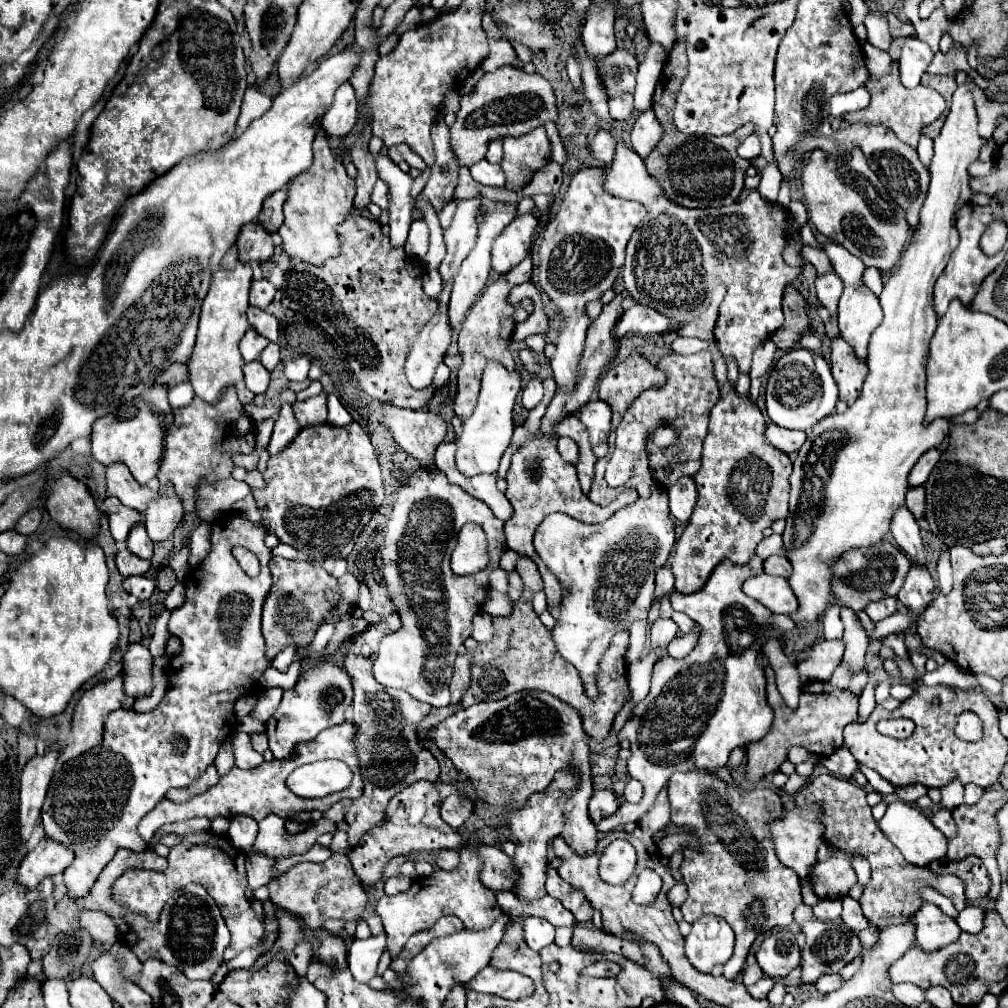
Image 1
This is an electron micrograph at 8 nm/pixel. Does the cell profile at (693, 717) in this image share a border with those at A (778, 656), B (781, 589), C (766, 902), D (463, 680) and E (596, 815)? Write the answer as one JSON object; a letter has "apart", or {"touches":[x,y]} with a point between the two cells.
{"A":{"touches":[768,637]},"B":{"touches":[752,597]},"C":{"touches":[688,771]},"D":"apart","E":{"touches":[607,817]}}

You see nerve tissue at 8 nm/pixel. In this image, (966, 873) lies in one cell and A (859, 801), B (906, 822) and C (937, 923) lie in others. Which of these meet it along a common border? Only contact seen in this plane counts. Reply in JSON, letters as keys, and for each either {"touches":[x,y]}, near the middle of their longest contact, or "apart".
{"A":{"touches":[952,874]},"B":{"touches":[937,860]},"C":"apart"}

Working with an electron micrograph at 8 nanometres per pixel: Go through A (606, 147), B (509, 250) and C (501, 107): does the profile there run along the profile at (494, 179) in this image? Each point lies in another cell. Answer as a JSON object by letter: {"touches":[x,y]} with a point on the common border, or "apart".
{"A":"apart","B":"apart","C":{"touches":[477,162]}}

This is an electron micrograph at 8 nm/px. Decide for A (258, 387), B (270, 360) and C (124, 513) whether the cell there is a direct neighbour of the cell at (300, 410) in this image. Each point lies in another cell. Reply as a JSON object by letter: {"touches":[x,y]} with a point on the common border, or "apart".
{"A":"apart","B":"apart","C":"apart"}

